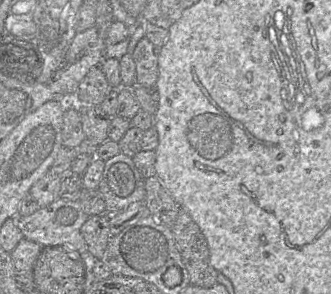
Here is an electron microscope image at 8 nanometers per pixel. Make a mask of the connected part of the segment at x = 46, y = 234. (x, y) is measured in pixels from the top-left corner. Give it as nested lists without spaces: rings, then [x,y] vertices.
[[[58,197],[31,215],[18,216],[17,226],[27,240],[40,245],[73,245],[81,257],[90,263],[86,259],[87,245],[81,234],[81,227],[88,218],[79,200]]]

